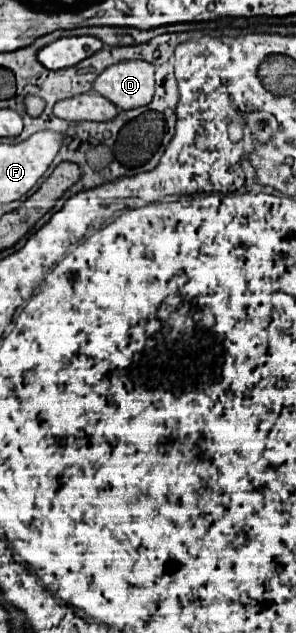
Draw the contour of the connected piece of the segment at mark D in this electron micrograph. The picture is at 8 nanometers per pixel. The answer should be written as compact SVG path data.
M142 60L114 64L96 78L94 92L114 102L118 110L146 106L154 96L154 66Z

